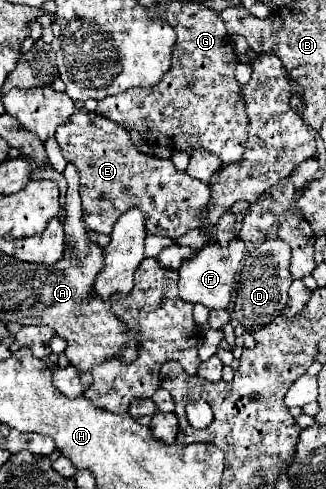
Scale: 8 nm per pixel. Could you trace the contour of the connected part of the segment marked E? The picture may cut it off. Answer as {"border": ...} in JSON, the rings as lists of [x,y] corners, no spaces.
{"border":[[[77,110],[71,122],[59,126],[55,132],[61,154],[67,162],[75,164],[81,178],[81,200],[83,200],[83,222],[87,228],[109,234],[111,226],[129,208],[139,208],[145,214],[147,234],[179,238],[193,228],[209,228],[207,204],[209,186],[187,172],[177,170],[171,160],[163,160],[151,154],[139,152],[123,126],[89,112]]]}

